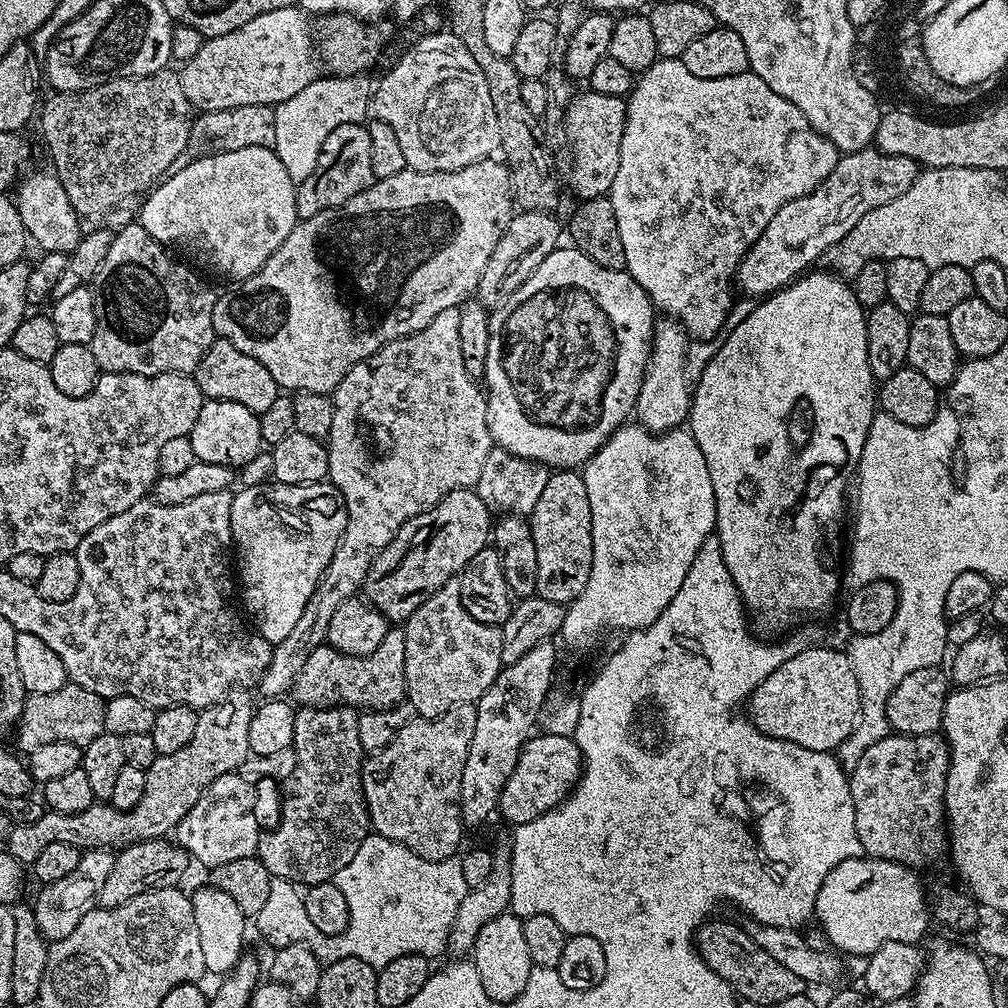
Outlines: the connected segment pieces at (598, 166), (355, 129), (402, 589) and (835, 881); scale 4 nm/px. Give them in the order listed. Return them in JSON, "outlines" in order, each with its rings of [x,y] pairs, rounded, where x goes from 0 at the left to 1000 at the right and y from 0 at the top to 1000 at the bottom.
{"outlines":[[[[579,89],[576,95],[575,92],[568,94],[567,102],[559,108],[560,131],[567,142],[567,187],[571,189],[572,199],[602,194],[609,185],[622,108],[620,96],[586,89]]],[[[344,123],[330,129],[327,137],[319,141],[319,153],[315,153],[315,165],[312,165],[312,173],[308,177],[297,180],[294,184],[294,212],[299,218],[312,216],[312,212],[319,212],[328,206],[337,206],[351,192],[359,192],[371,181],[371,165],[367,165],[367,133],[361,123]]],[[[455,484],[442,490],[427,506],[407,514],[407,518],[403,518],[390,536],[373,551],[361,574],[360,590],[385,616],[405,615],[411,605],[415,605],[415,601],[419,601],[419,597],[423,597],[423,593],[431,589],[431,585],[438,582],[443,575],[455,572],[462,558],[466,558],[466,554],[470,554],[474,546],[485,543],[489,523],[489,509],[482,502],[482,498],[474,494],[471,486]]],[[[860,848],[832,855],[831,859],[819,867],[810,889],[808,913],[813,916],[817,929],[826,941],[845,948],[860,950],[871,943],[879,935],[899,935],[909,937],[917,929],[923,917],[923,893],[917,890],[917,881],[913,878],[914,866],[898,857],[882,853],[867,853]]]]}

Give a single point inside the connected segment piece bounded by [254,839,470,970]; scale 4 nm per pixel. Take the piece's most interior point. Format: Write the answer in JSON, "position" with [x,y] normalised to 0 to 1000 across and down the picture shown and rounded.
{"position":[396,896]}

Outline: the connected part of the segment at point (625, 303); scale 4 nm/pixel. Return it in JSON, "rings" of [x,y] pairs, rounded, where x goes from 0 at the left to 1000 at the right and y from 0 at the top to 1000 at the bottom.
{"rings":[[[553,244],[537,260],[534,268],[530,268],[530,272],[526,272],[526,276],[522,276],[522,280],[518,280],[518,284],[514,284],[514,288],[510,288],[510,292],[506,292],[506,296],[502,296],[485,313],[486,347],[482,347],[479,376],[484,395],[484,426],[489,441],[502,445],[506,450],[514,450],[514,454],[526,454],[535,460],[543,460],[548,466],[574,465],[628,412],[633,387],[639,378],[639,368],[643,365],[643,356],[647,350],[647,330],[651,327],[652,318],[652,314],[647,313],[647,297],[641,292],[641,288],[637,288],[637,284],[633,284],[633,280],[629,280],[622,268],[605,268],[601,264],[593,264],[593,260],[577,252],[577,248],[569,244],[560,245]]]}

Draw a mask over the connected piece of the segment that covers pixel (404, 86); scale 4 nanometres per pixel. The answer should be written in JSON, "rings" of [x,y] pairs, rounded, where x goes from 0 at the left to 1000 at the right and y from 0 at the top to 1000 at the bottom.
{"rings":[[[438,30],[416,38],[418,40],[378,77],[377,83],[375,79],[372,84],[368,106],[372,118],[391,128],[408,170],[458,169],[470,161],[485,158],[496,146],[494,113],[490,113],[490,101],[486,98],[486,88],[474,62],[470,62],[466,50],[462,50],[448,32]]]}

